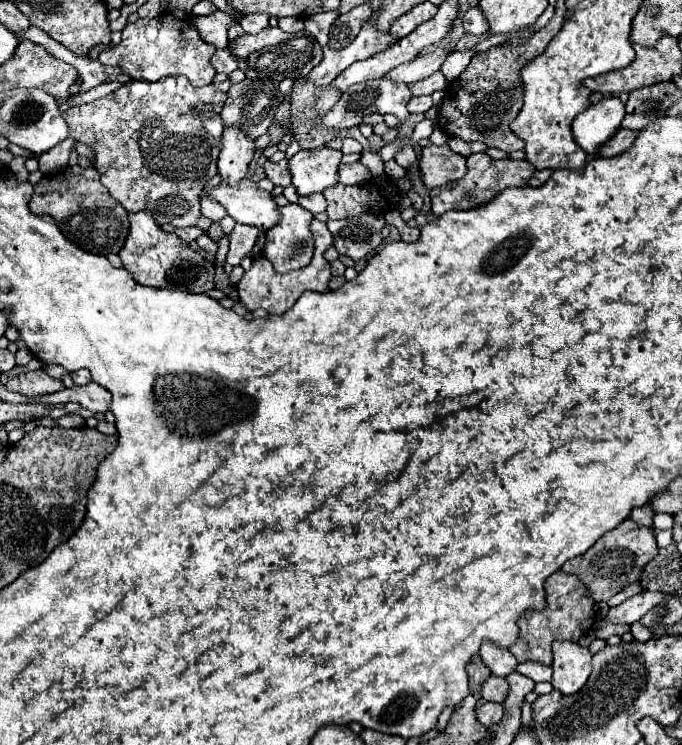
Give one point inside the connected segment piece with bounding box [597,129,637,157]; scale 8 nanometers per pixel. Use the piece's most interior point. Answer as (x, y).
(623, 139)

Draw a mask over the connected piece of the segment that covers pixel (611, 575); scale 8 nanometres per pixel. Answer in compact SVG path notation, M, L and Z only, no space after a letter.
M625 519L619 527L615 527L609 533L605 533L587 553L569 559L563 565L563 571L577 575L585 583L585 587L591 591L591 597L599 603L599 601L609 601L623 587L627 587L633 581L639 581L643 567L657 553L659 551L657 551L653 529L635 525L635 521Z

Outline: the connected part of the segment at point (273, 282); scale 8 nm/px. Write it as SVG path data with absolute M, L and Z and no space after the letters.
M313 219L311 223L311 231L315 235L315 255L311 259L311 263L303 269L295 269L291 273L275 273L271 261L267 261L267 257L259 255L253 259L253 265L249 271L243 273L241 281L235 285L237 293L239 293L239 301L249 309L249 311L255 311L255 309L265 309L269 315L283 315L289 307L293 307L293 303L297 301L299 295L303 295L305 291L327 291L327 283L331 279L331 265L329 261L323 257L323 253L333 245L333 237L327 229L325 223Z

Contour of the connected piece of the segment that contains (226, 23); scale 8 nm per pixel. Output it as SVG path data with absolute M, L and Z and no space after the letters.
M215 11L207 17L193 17L191 21L195 21L195 29L199 29L199 37L217 47L217 49L225 49L229 45L227 39L227 29L231 27L231 23L235 23L233 17L229 17L223 11Z

